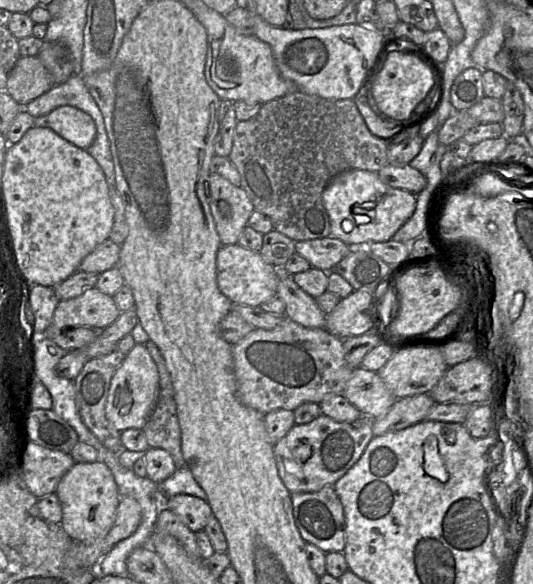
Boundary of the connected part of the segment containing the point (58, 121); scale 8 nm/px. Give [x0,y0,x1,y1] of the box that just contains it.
[35,105,96,150]

